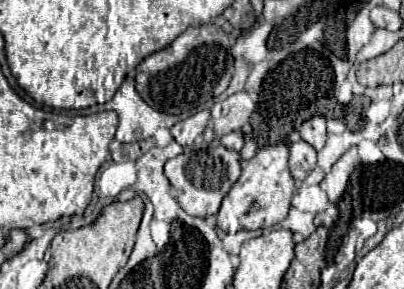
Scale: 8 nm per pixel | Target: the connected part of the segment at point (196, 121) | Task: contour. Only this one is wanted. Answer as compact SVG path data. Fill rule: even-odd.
M204 109L204 111L198 111L198 113L194 113L194 115L190 115L188 119L184 119L184 121L178 121L170 131L172 131L172 137L180 143L180 145L192 145L194 143L194 139L198 137L198 135L202 135L202 131L204 131L204 127L208 125L208 121L210 121L210 111L208 109Z

